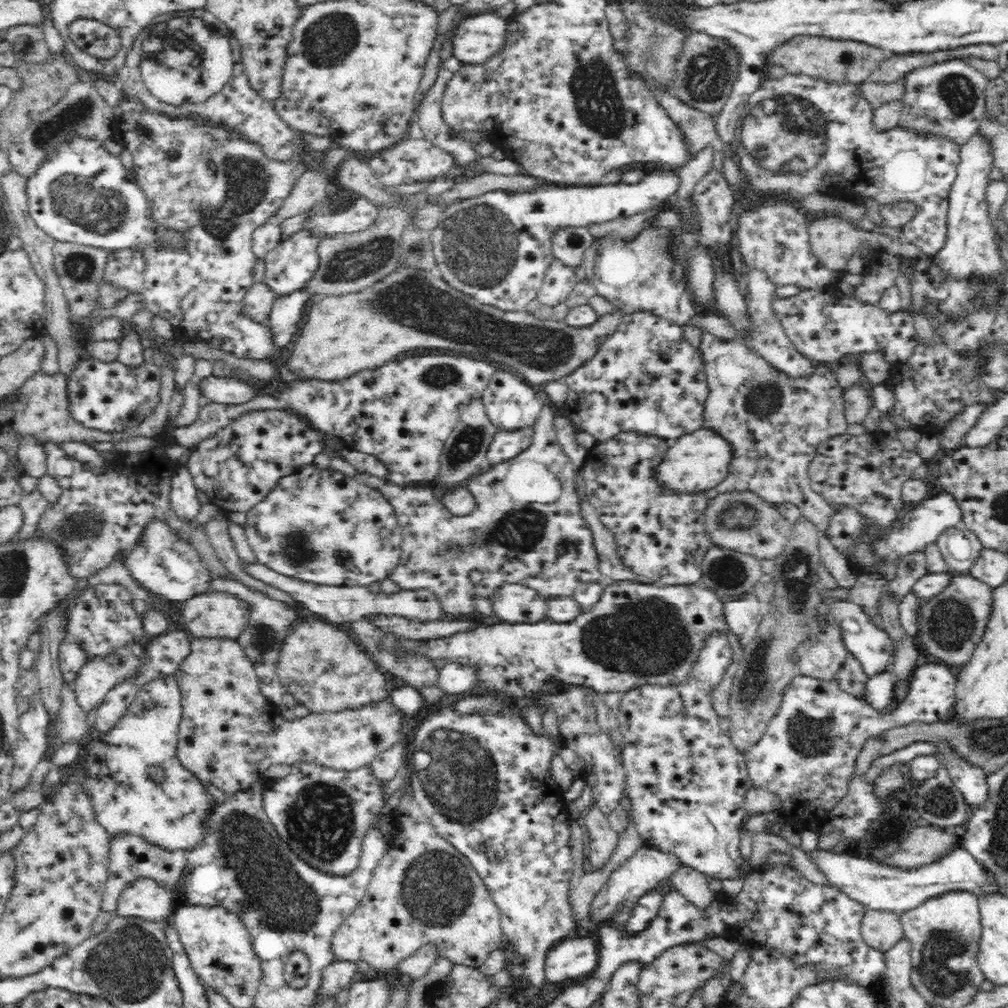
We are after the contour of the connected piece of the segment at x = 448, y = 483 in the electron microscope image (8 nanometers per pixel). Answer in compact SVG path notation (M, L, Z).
M473 399L468 406L462 409L460 423L453 429L442 448L439 460L439 469L436 478L430 483L430 490L436 495L436 502L443 502L443 496L452 493L456 488L464 485L471 477L487 470L491 465L487 461L487 446L498 431L486 416L480 399Z

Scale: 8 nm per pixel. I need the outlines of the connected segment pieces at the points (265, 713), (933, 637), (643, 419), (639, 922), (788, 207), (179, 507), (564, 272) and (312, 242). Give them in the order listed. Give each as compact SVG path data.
M191 637L191 651L184 662L180 664L178 672L175 672L176 682L179 683L180 691L182 691L182 720L179 724L178 732L178 752L180 761L183 762L189 770L196 773L198 777L204 779L209 784L212 784L226 792L229 795L234 794L237 790L249 787L256 779L262 779L262 774L270 768L271 765L289 765L292 766L298 761L308 761L320 766L324 766L334 770L354 771L358 768L367 767L371 764L375 756L382 751L388 750L396 743L400 743L402 738L402 715L398 713L398 709L390 702L390 700L376 701L368 703L364 706L357 707L356 709L346 709L336 712L325 713L310 713L309 715L295 720L284 720L279 715L276 708L272 707L267 698L261 693L259 689L258 675L255 671L255 666L248 660L243 647L240 643L232 637Z
M952 572L948 573L948 584L940 593L930 597L926 606L918 607L917 635L915 641L922 644L926 650L926 659L944 660L942 664L957 671L972 658L976 645L982 640L986 630L988 618L990 618L992 597L990 585L970 574Z
M648 311L626 313L616 330L597 346L596 352L562 381L567 384L566 404L578 416L578 430L590 432L597 443L630 429L658 438L678 438L701 428L708 385L700 351L685 338L682 327Z
M651 891L638 898L636 908L632 910L632 916L626 922L627 936L636 938L640 932L648 929L650 922L658 916L663 902L663 892Z
M774 198L764 200L760 206L741 210L734 224L734 245L738 247L749 270L764 271L771 282L774 282L777 286L794 285L800 289L820 290L830 284L836 285L839 279L839 271L824 268L811 253L809 232L807 231L809 221L807 221L806 215L807 213L801 208L795 208L792 201Z
M188 467L176 468L172 478L171 490L168 494L170 509L180 519L193 522L202 506L198 499L199 492Z
M554 258L545 270L542 286L537 295L540 302L553 307L560 302L567 302L567 296L577 284L574 272L574 268Z
M303 229L287 235L276 248L266 253L266 268L264 270L263 284L268 286L277 296L290 294L292 291L302 290L304 282L310 280L313 270L318 264L316 252L317 242L320 238L310 236Z

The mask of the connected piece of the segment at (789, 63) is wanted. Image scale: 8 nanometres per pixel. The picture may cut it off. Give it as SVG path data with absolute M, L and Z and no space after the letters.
M795 37L793 40L781 45L772 52L770 64L784 67L787 73L804 74L826 82L838 82L840 84L852 83L859 85L869 80L870 73L874 72L880 62L891 53L876 46L866 46L862 42L852 40L834 40L827 37Z

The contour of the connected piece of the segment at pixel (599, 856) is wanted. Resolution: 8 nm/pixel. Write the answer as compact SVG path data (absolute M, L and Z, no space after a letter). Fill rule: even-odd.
M593 804L585 810L578 822L588 829L590 842L586 850L590 868L594 871L603 869L611 862L610 858L619 841L619 833L612 827L606 815Z

